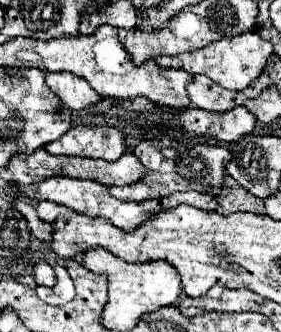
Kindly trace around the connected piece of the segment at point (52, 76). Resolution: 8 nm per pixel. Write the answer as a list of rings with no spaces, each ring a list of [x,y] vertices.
[[[46,73],[46,85],[68,109],[80,111],[102,99],[84,79],[74,73]]]

